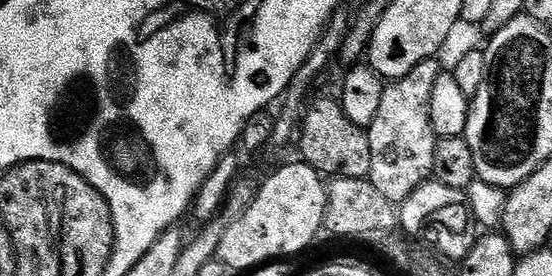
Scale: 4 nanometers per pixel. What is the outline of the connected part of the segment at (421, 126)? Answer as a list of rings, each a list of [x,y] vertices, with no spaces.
[[[410,76],[390,83],[383,94],[379,114],[367,128],[371,146],[371,168],[368,180],[375,189],[394,206],[405,202],[407,196],[424,183],[433,173],[437,152],[437,135],[430,122],[430,104],[433,90],[432,79]]]

